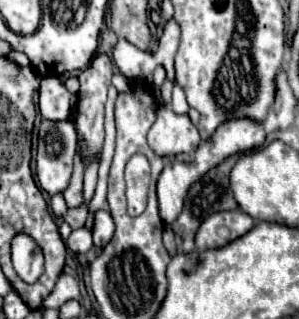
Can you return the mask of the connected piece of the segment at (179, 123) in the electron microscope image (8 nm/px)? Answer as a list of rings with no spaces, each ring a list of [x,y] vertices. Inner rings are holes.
[[[169,107],[157,109],[157,119],[149,129],[147,143],[163,159],[175,159],[185,151],[195,151],[201,137],[189,115],[177,115]]]

